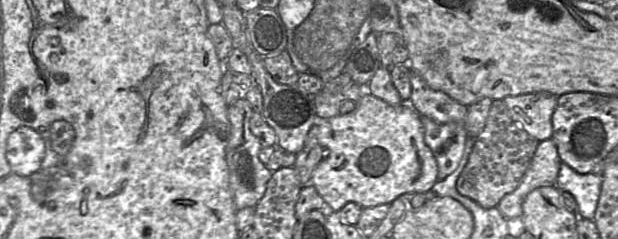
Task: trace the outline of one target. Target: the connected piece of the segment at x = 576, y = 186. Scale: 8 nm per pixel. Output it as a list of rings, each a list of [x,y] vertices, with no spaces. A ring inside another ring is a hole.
[[[561,162],[555,185],[560,191],[566,191],[574,196],[578,204],[579,218],[593,221],[602,180],[601,173],[580,174]]]

